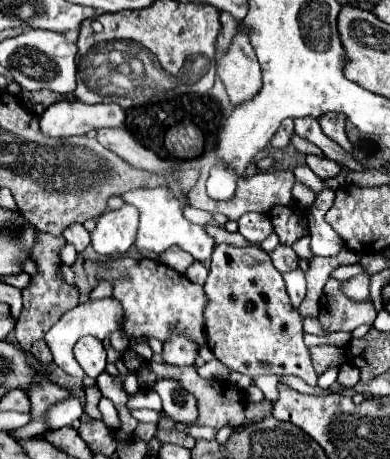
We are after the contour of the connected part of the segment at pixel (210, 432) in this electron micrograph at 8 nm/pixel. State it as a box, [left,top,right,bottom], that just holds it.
[179,424,217,440]

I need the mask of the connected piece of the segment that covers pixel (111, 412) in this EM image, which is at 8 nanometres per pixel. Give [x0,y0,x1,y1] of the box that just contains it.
[99,398,121,430]

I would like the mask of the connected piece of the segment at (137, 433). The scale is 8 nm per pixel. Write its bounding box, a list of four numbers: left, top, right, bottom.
[134,422,157,442]

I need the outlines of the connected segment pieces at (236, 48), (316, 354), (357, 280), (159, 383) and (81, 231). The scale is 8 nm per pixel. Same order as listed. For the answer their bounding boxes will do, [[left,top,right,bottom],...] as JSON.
[[219,30,261,106],[309,344,343,374],[342,273,371,302],[151,378,197,422],[63,224,91,252]]

